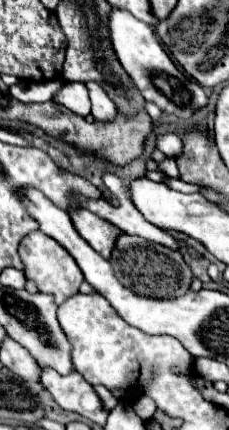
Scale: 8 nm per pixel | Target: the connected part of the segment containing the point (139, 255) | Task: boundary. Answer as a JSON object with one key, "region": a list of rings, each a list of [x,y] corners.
{"region":[[[130,234],[118,236],[118,242],[114,244],[114,254],[110,256],[110,264],[122,286],[136,290],[136,294],[148,298],[162,298],[162,300],[180,298],[190,290],[194,278],[190,266],[186,264],[184,256],[178,250],[170,250],[158,242],[150,242],[146,238]]]}

